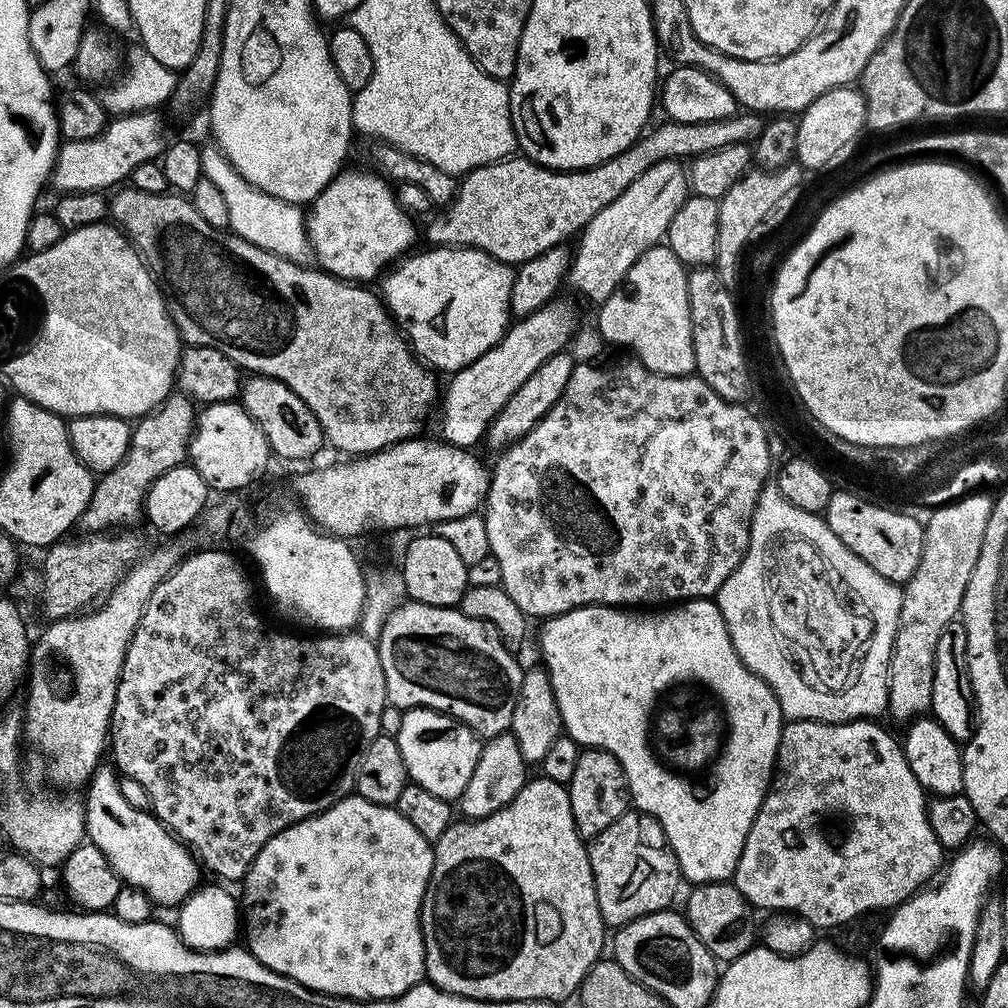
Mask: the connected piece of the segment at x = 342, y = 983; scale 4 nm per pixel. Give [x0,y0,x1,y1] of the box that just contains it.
[242,794,433,1000]

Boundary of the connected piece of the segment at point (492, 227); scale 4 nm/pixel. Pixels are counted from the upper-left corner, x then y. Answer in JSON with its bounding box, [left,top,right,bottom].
[427,114,762,264]

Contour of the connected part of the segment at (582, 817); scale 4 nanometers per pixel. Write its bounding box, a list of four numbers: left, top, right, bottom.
[566,748,630,838]

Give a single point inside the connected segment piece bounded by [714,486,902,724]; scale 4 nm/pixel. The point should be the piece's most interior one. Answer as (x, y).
(831, 580)

